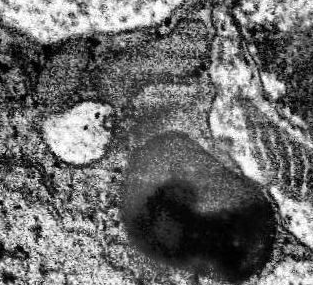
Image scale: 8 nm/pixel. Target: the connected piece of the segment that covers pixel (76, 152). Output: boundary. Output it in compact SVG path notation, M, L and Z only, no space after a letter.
M78 101L58 113L40 113L32 127L58 161L68 165L90 165L104 157L106 147L112 141L114 107L104 101Z

